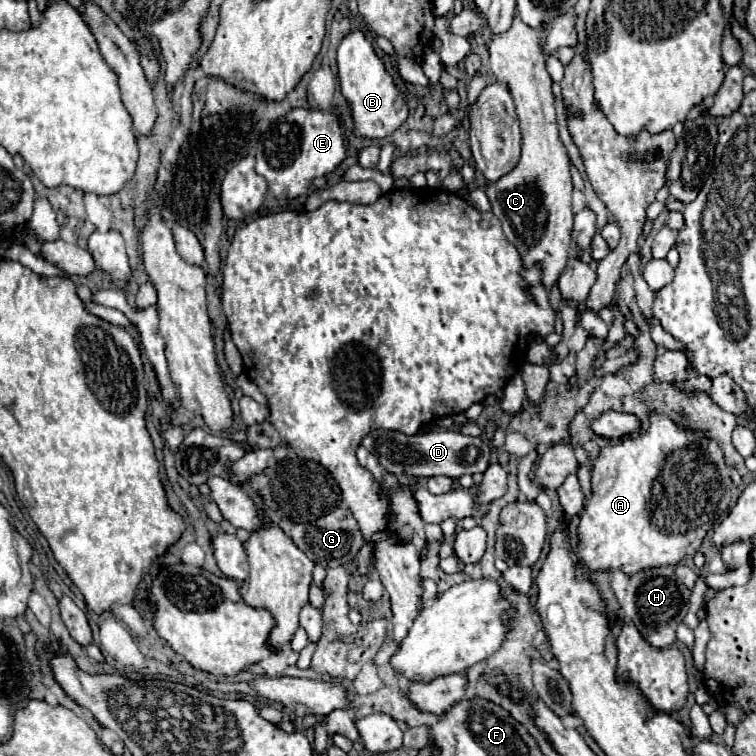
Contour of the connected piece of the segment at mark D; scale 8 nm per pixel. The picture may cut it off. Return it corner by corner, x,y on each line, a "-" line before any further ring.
373,430
361,442
373,456
377,456
379,464
391,474
409,474
413,478
431,478
431,476
449,476
457,480
463,474
485,472
489,466
489,444
483,438
465,436
457,430
433,430
433,432
417,432
407,436
395,430

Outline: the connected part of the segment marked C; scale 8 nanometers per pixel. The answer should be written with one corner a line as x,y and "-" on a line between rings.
515,16
511,30
501,36
493,36
489,46
491,72
501,84
507,84
515,100
523,134
523,152
519,166
505,174
501,180
487,184
485,194
489,196
493,214
501,220
507,240
519,250
523,266
541,266
541,284
551,290
569,260
573,228
573,184
569,174
569,156
557,134
551,76
545,68
545,54
539,42
541,32
543,30
521,24
521,20

